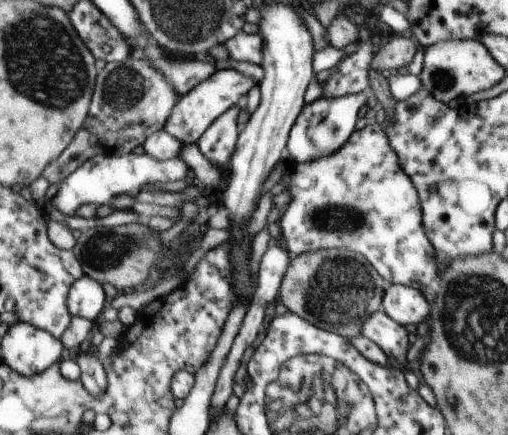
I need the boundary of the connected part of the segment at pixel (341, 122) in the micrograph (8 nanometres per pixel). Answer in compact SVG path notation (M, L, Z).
M364 92L347 94L341 97L321 96L305 104L298 120L289 132L288 148L292 162L300 164L335 153L355 131L355 121L362 115L367 95Z

